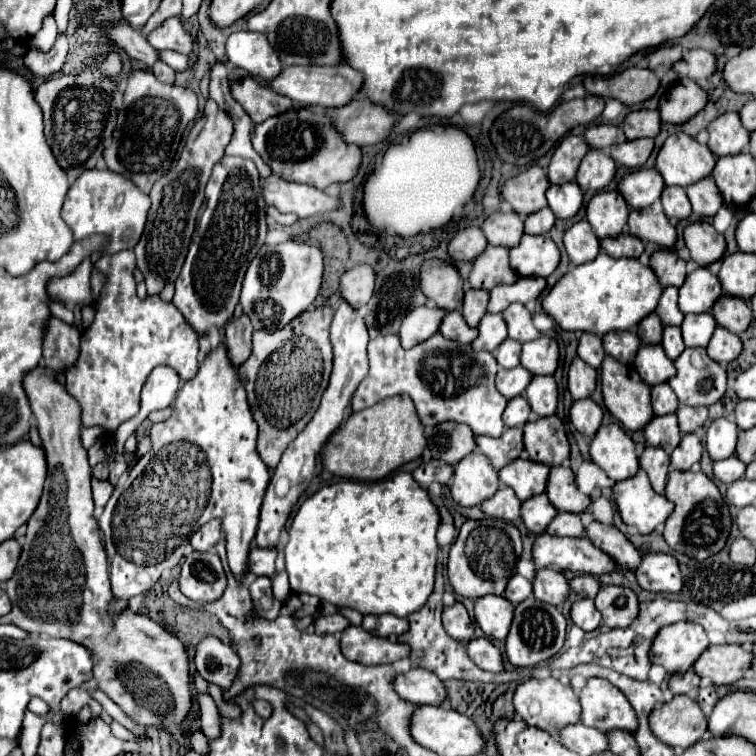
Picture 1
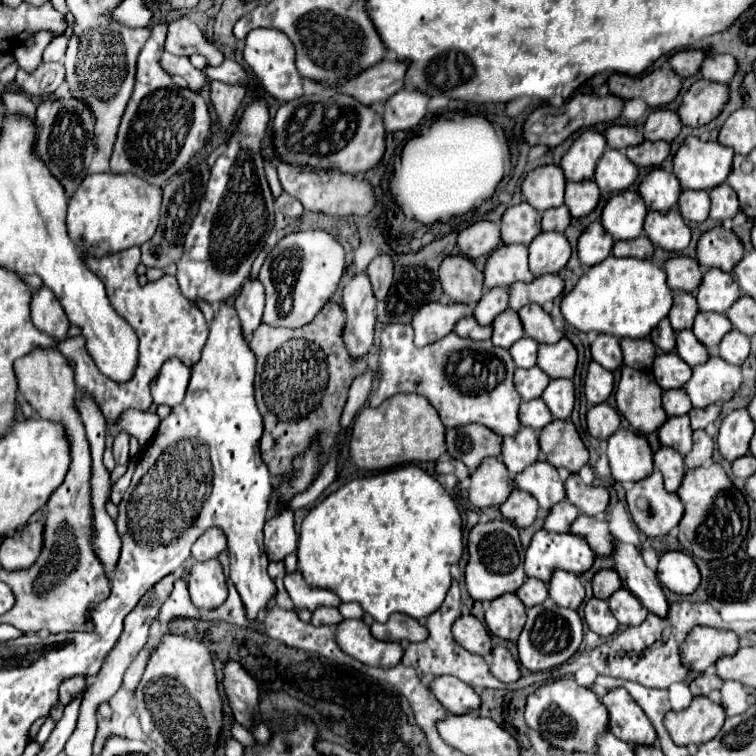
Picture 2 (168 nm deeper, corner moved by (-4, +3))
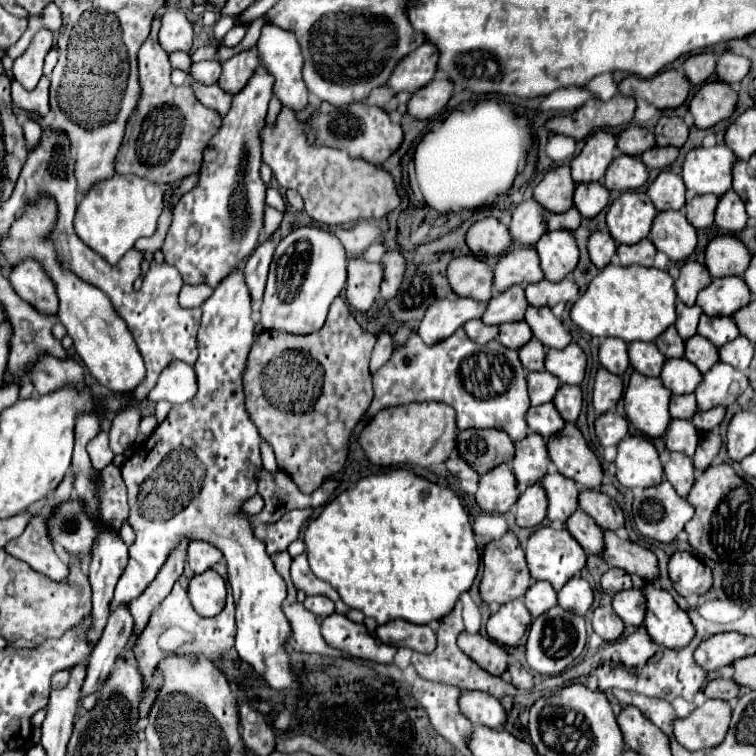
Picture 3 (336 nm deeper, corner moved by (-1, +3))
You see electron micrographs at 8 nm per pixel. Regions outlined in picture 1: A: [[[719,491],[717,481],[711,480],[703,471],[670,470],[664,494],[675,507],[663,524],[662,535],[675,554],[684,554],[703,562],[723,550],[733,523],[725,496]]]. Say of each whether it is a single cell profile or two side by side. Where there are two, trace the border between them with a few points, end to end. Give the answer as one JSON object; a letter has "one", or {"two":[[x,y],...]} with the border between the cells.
{"A":"one"}

